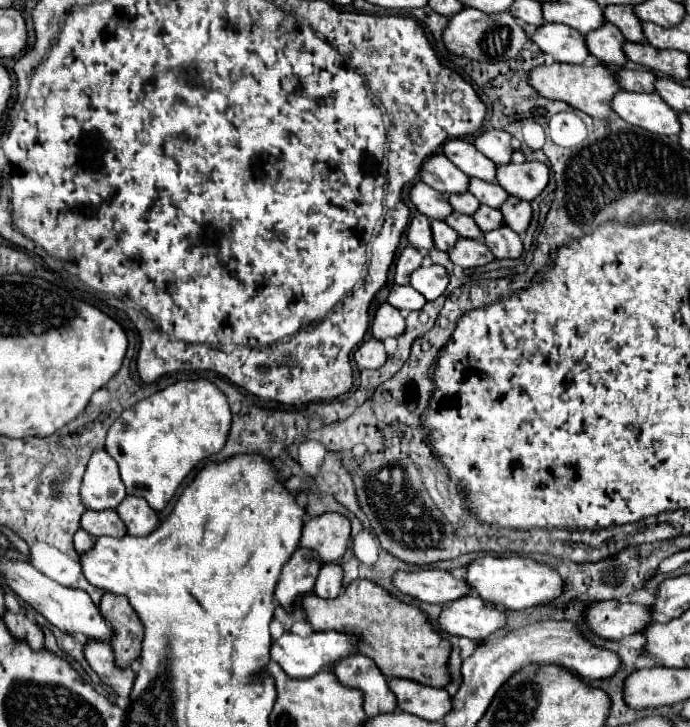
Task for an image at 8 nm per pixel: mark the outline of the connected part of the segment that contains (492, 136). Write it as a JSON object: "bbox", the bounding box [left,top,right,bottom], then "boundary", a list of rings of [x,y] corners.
{"bbox":[475,130,511,166],"boundary":[[[485,130],[475,138],[475,146],[479,152],[483,152],[487,158],[491,158],[497,166],[511,162],[511,136],[503,130]]]}

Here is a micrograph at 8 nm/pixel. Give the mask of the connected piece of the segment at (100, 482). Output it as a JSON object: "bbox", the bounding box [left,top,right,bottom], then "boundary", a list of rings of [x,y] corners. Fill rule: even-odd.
{"bbox":[79,450,127,510],"boundary":[[[99,450],[91,456],[79,496],[81,504],[89,510],[115,508],[127,496],[117,464],[111,460],[111,456],[107,456],[105,450]]]}

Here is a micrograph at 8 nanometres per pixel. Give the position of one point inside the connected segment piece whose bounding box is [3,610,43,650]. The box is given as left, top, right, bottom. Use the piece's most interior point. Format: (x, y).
(20, 626)

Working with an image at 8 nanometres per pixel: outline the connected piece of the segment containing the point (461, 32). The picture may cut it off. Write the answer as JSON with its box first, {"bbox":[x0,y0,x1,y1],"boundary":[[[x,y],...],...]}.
{"bbox":[443,8,527,62],"boundary":[[[463,8],[453,18],[449,18],[445,30],[443,30],[443,44],[449,54],[463,56],[477,62],[503,62],[515,58],[523,44],[527,42],[527,36],[523,28],[515,22],[515,18],[509,12],[499,14],[485,14],[473,8]]]}

